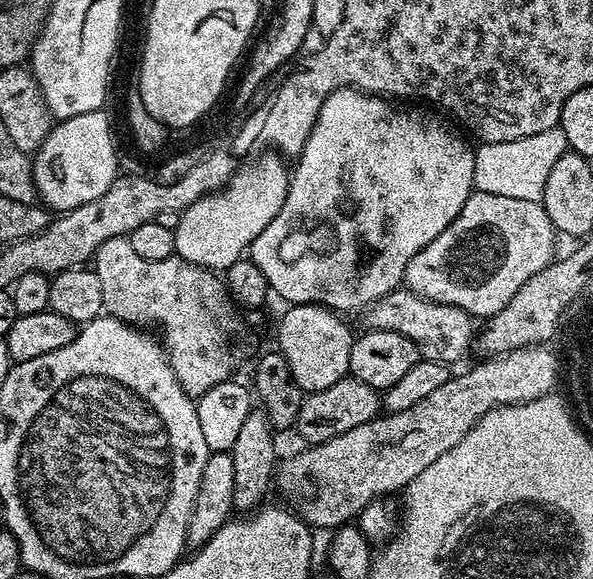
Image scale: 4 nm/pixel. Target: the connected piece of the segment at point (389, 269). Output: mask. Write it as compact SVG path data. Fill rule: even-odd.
M340 87L330 93L327 101L323 101L323 109L319 109L319 117L296 160L297 168L292 168L289 192L283 201L283 209L277 214L275 221L271 221L271 225L267 225L267 229L263 229L259 237L255 237L255 241L248 249L253 263L259 265L259 269L263 269L263 277L267 277L269 290L274 296L293 299L289 301L316 301L322 307L332 307L338 313L360 312L372 305L376 299L398 290L405 278L409 259L415 257L415 253L419 253L427 245L431 245L431 241L435 241L435 237L439 237L439 233L443 233L443 229L447 229L447 225L455 221L459 209L463 209L467 197L475 190L473 186L474 148L469 147L470 140L464 134L456 135L449 128L448 118L442 117L436 110L420 111L417 107L420 106L402 105L400 102L390 101L380 95L368 95L366 91L359 91L355 87Z

